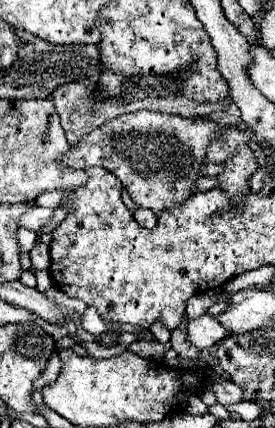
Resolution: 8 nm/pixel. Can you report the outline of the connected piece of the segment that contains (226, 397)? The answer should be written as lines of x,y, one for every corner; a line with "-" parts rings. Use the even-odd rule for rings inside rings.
215,382
213,390
217,394
217,400
221,406
231,406
237,402
243,402
243,388
239,388
235,382

